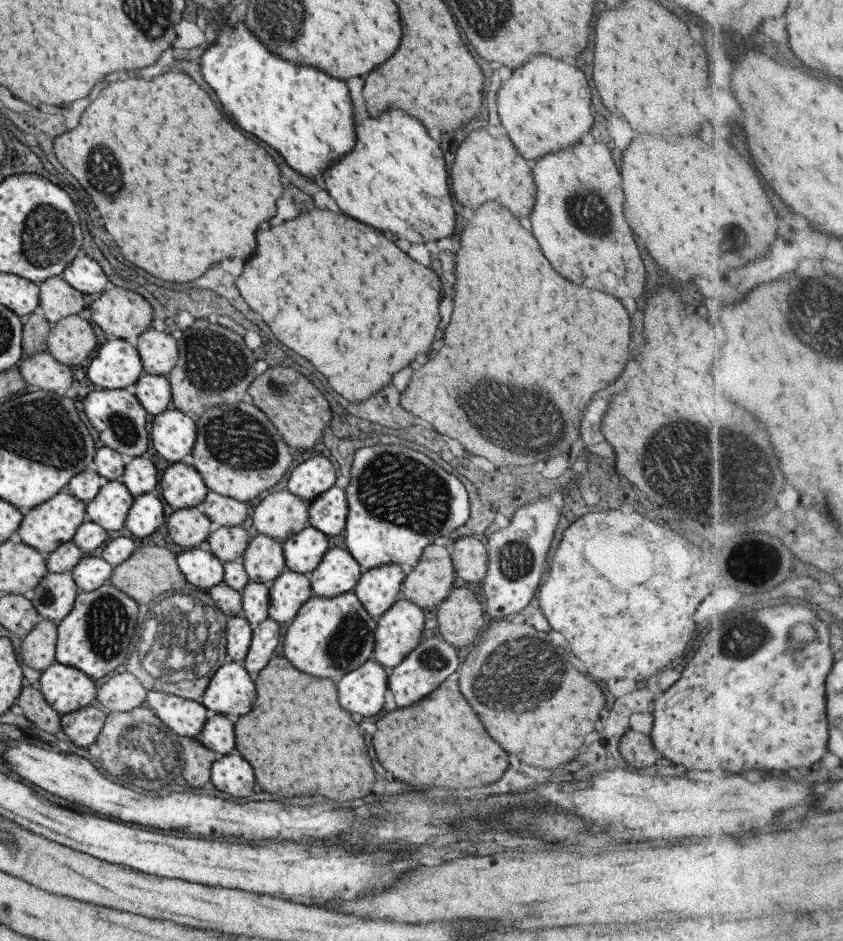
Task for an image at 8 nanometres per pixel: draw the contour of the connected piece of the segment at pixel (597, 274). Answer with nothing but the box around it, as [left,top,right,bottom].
[530,144,646,300]

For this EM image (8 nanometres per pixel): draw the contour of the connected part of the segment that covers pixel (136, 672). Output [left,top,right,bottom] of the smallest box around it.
[124,589,228,703]

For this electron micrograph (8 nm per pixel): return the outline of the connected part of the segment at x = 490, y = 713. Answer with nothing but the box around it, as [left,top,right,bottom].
[459,618,606,770]

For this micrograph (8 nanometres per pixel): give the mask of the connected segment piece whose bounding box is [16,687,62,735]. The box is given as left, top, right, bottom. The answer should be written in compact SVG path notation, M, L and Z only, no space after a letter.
M24 687L17 698L16 704L24 710L24 716L31 723L47 733L54 735L62 729L59 713L46 702L40 690Z

